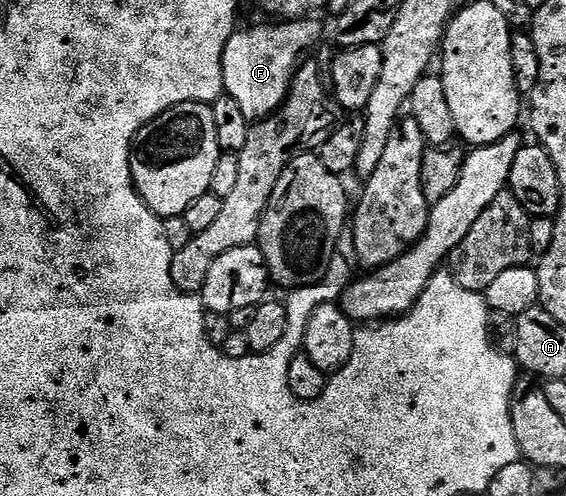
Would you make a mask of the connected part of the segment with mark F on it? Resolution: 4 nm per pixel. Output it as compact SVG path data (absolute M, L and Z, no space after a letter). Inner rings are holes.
M305 17L291 21L268 21L272 23L260 23L257 27L237 29L226 41L224 56L222 57L222 73L224 74L225 92L232 98L236 98L239 108L250 121L259 121L271 115L280 107L288 95L288 87L292 83L292 76L301 62L303 51L308 51L320 39L319 18Z

